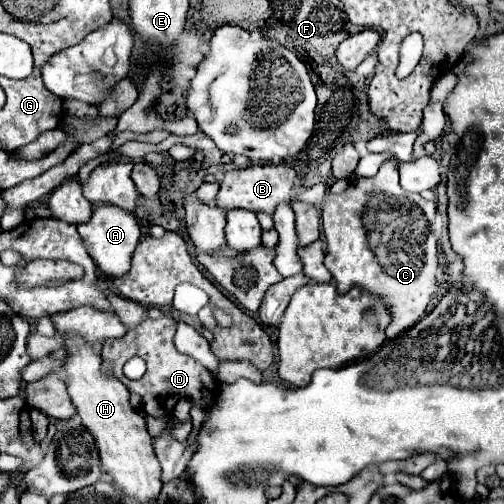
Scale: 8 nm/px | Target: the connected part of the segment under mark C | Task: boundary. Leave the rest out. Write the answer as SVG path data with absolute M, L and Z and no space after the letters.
M387 160L381 164L375 178L353 178L349 188L341 194L327 194L327 202L323 206L321 222L327 238L327 256L325 266L333 274L335 286L341 294L349 292L347 288L359 286L361 290L381 298L391 312L389 328L385 330L387 338L395 338L403 330L411 328L427 310L431 296L437 292L437 246L429 242L431 218L435 218L435 202L421 198L419 194L411 194L399 186L397 160Z

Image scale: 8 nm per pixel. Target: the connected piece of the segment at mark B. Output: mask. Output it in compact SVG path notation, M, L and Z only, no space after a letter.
M251 166L243 170L229 170L225 172L221 180L221 188L215 198L215 206L221 210L233 210L233 208L245 208L251 212L265 212L273 214L279 204L291 202L291 190L295 180L295 170L291 166Z

